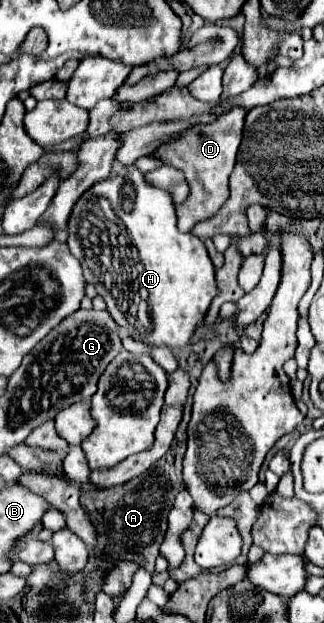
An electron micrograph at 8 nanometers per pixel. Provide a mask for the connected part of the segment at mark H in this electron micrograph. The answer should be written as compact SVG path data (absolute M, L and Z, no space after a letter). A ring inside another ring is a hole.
M126 165L126 167L118 167L118 177L116 179L104 179L100 183L96 183L94 187L90 187L80 199L78 203L74 205L74 211L70 215L70 221L68 221L68 247L70 251L76 255L76 259L82 263L82 269L84 269L84 279L88 283L92 283L96 287L96 291L104 297L106 305L108 305L108 313L114 315L114 321L124 327L128 331L128 335L144 345L150 345L154 343L154 347L170 347L170 349L176 349L176 347L184 347L190 343L192 335L196 333L196 329L200 325L204 325L204 317L208 313L208 307L212 303L212 299L218 295L218 285L216 285L216 277L214 277L214 265L208 257L208 251L202 243L202 239L190 235L190 233L180 233L178 227L176 227L176 213L174 213L174 203L170 199L170 195L166 195L166 191L162 189L156 189L156 187L150 187L142 177L142 173L138 173L132 165ZM126 187L132 187L134 189L134 205L132 205L132 211L124 211L124 189Z

